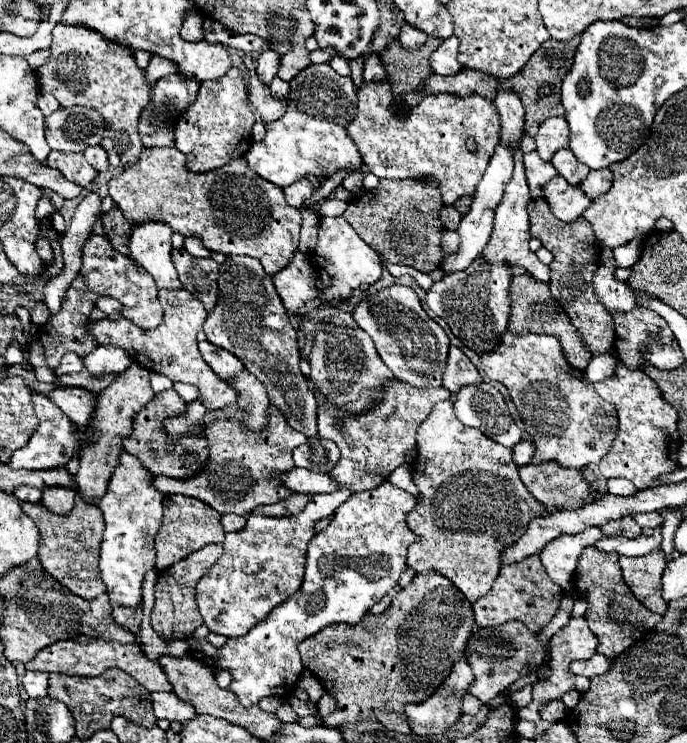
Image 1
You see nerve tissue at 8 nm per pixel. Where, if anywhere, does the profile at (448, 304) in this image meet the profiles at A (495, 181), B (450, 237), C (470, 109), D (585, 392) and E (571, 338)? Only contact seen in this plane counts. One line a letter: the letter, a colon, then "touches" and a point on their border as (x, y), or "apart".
A: touches (494, 210)
B: apart
C: touches (499, 119)
D: touches (497, 344)
E: touches (509, 303)

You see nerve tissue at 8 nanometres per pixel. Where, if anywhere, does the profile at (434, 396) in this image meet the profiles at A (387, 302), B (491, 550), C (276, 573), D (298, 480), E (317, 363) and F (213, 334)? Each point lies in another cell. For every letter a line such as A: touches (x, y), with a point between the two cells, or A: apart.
A: touches (415, 385)
B: touches (426, 418)
C: touches (348, 489)
D: touches (335, 480)
E: touches (371, 401)
F: touches (316, 405)

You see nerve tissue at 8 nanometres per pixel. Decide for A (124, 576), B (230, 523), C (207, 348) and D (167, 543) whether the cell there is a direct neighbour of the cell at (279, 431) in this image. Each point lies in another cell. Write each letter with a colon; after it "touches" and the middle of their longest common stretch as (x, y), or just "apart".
A: touches (155, 487)
B: touches (235, 514)
C: apart
D: touches (196, 499)

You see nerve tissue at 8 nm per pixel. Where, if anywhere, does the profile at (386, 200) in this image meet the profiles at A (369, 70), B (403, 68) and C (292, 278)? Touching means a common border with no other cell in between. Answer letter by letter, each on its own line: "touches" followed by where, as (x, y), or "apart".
A: apart
B: apart
C: apart

